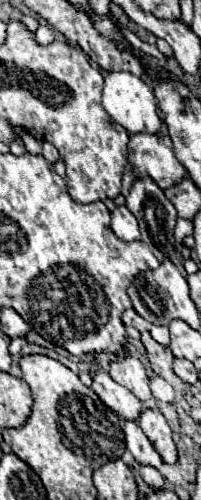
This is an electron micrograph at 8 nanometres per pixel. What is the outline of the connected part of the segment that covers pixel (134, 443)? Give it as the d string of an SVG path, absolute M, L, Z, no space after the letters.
M124 421L122 431L124 431L124 437L126 437L126 447L130 449L130 453L134 455L134 459L138 463L152 465L156 469L160 469L164 465L162 457L158 455L158 451L148 441L148 437L144 435L144 431L140 429L140 425L136 421Z

